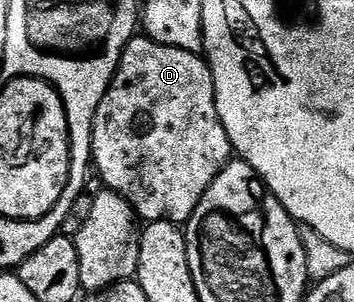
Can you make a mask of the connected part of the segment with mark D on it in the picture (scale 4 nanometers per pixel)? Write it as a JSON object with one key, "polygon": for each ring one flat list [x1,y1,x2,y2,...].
{"polygon":[[146,36,132,38,130,44,123,50,115,79,111,82,111,87,105,92,105,96,95,113,95,123,91,129,91,157,94,169,97,174,99,170,100,176,103,177,102,185,106,189,112,190,113,193,120,194,144,223,173,222,185,224,189,221,197,208,197,204,201,204,201,196,205,196,209,184,213,184,215,177,227,167,228,162,232,161,233,158,231,141,225,132,225,124,221,124,221,116,217,112,215,81,210,66,199,54,194,54,188,50,166,46]]}

